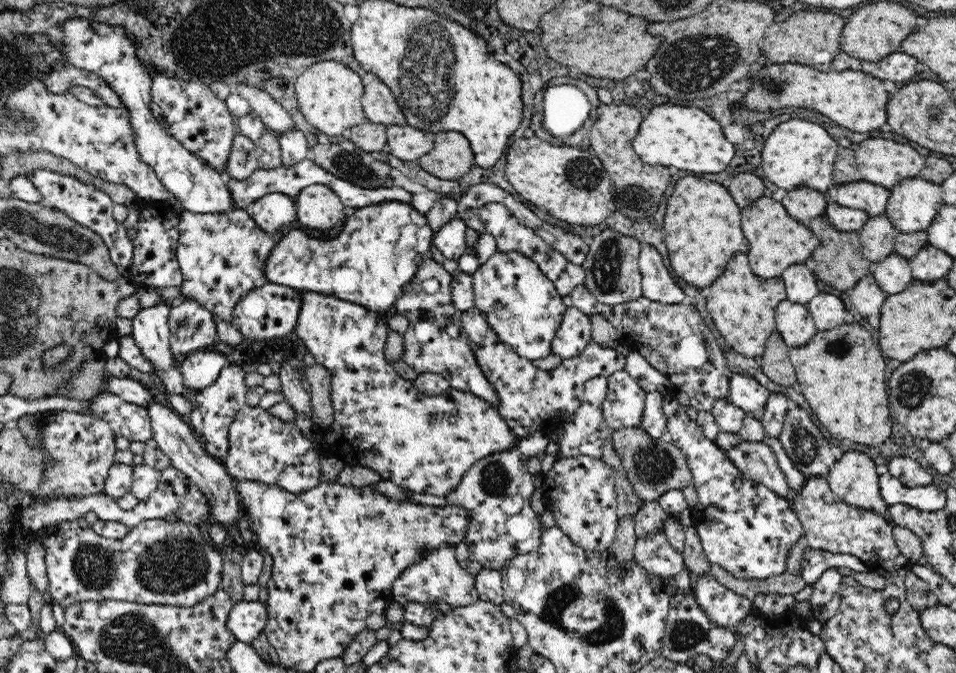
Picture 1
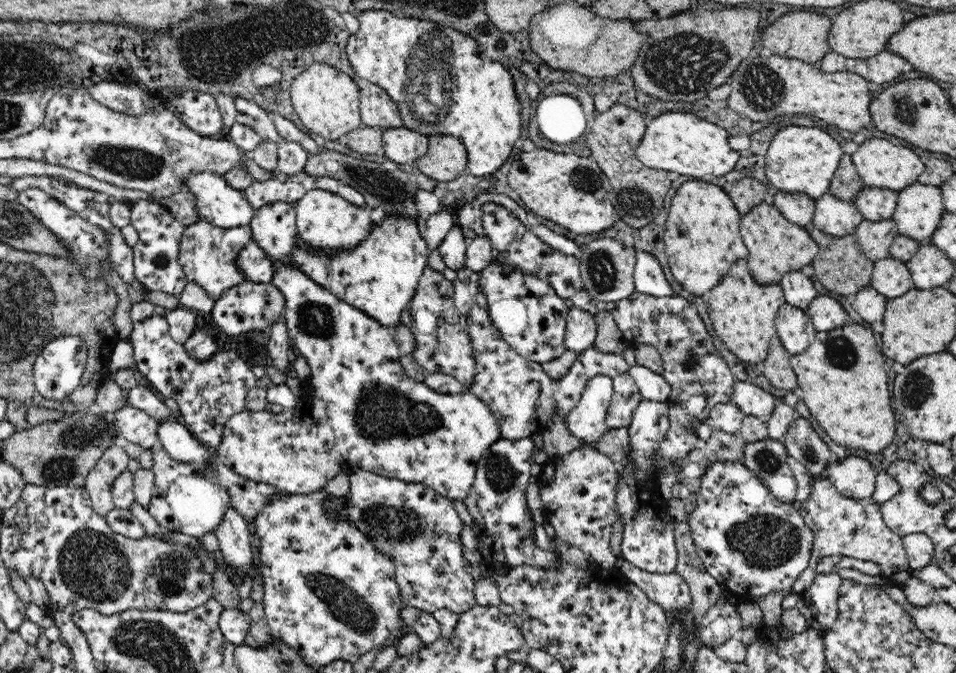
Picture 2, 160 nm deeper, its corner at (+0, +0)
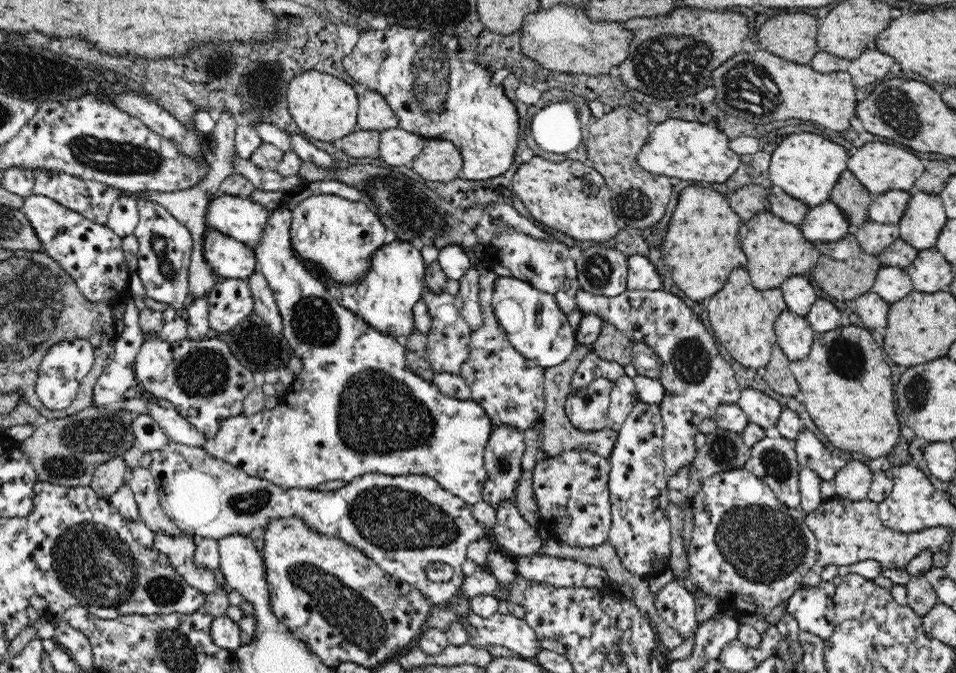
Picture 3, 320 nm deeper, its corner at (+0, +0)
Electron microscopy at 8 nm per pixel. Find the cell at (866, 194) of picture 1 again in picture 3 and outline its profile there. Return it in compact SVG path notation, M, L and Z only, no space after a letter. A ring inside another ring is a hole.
M889 190L875 196L869 204L870 220L879 223L899 225L904 211L911 200L912 191Z

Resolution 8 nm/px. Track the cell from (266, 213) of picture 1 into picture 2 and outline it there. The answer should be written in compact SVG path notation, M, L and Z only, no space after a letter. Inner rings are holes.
M280 201L258 208L251 223L253 240L274 267L270 283L284 295L283 316L290 340L310 367L310 375L303 384L304 392L297 401L310 403L312 424L294 424L294 409L284 409L280 414L265 409L256 412L245 409L224 424L218 447L206 446L212 462L225 464L249 480L276 486L285 494L312 494L324 490L327 483L341 472L350 476L355 471L364 470L403 482L424 483L452 501L464 502L472 492L482 454L501 438L490 408L470 392L438 394L426 383L411 379L400 364L402 354L391 328L341 301L297 267L293 261L297 236L293 204Z

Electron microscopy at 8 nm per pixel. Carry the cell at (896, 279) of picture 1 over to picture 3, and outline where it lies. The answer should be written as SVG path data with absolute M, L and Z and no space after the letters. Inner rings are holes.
M881 266L870 290L891 304L910 295L913 291L913 284L911 276L905 269L896 266Z

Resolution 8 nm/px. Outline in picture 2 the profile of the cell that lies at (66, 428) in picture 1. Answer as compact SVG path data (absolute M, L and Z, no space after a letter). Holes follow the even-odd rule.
M124 406L112 416L116 418L117 430L123 441L140 445L144 450L151 450L159 444L159 423L146 412Z

